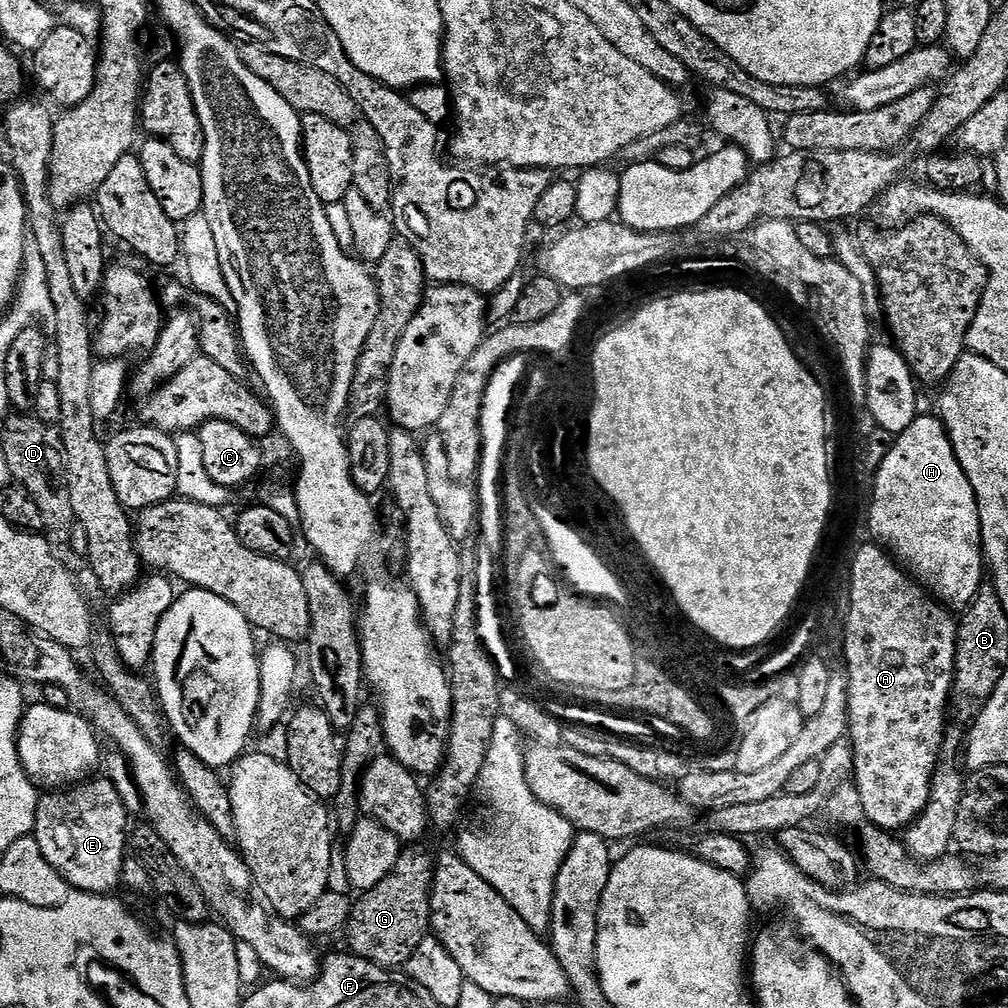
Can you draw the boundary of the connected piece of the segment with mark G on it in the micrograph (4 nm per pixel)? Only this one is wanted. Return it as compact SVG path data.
M408 846L403 849L390 874L378 882L370 891L363 893L352 906L351 916L346 925L348 944L353 956L374 962L379 968L403 969L404 964L418 950L418 942L429 935L432 923L432 877L434 875L434 856L423 852L420 846Z

